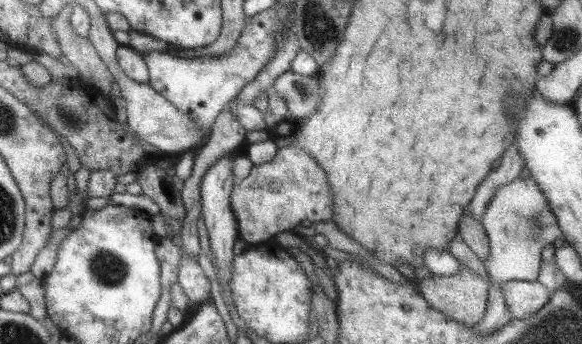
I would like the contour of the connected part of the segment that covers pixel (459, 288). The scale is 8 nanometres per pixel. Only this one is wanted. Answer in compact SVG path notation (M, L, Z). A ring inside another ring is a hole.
M462 265L453 274L432 274L430 277L416 281L415 284L432 309L436 309L438 313L444 313L454 321L473 326L484 318L487 307L488 281L478 272L472 271L468 266Z

